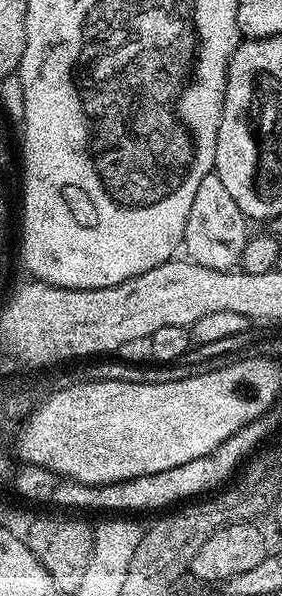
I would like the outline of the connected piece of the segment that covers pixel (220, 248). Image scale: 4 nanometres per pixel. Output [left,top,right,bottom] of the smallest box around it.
[182,172,249,270]

